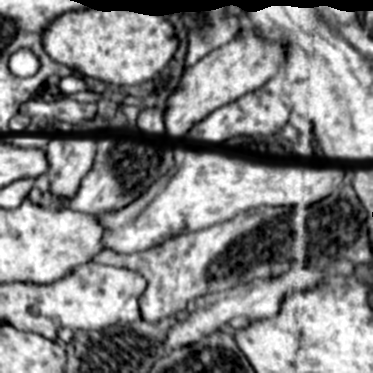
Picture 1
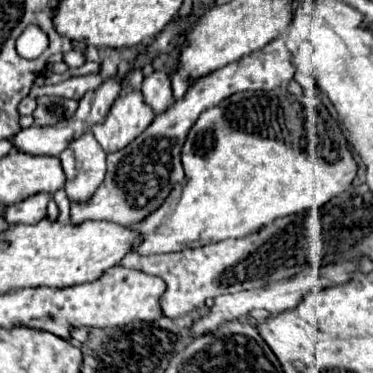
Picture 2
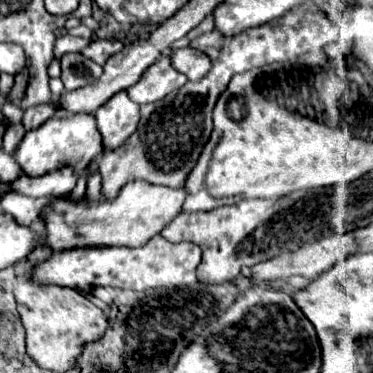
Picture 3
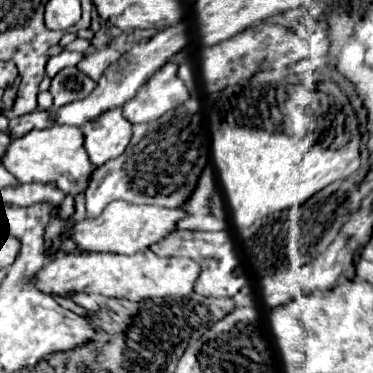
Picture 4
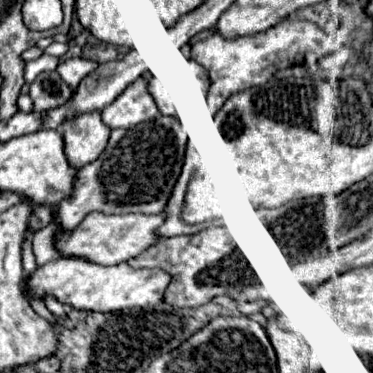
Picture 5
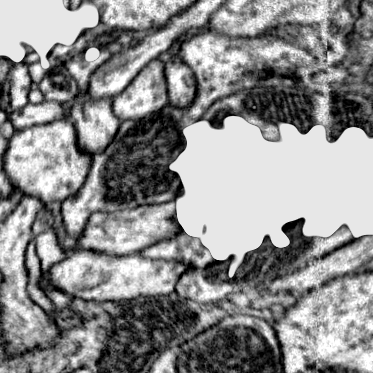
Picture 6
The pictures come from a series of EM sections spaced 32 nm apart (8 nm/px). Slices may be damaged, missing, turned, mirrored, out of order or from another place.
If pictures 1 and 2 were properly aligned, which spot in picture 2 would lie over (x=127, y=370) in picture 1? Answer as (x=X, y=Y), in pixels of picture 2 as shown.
(x=148, y=367)

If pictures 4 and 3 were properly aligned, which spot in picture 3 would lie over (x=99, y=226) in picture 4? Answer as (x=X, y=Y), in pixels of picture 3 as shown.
(x=114, y=214)

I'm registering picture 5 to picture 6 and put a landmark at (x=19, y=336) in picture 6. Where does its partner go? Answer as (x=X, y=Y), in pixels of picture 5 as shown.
(x=10, y=340)

